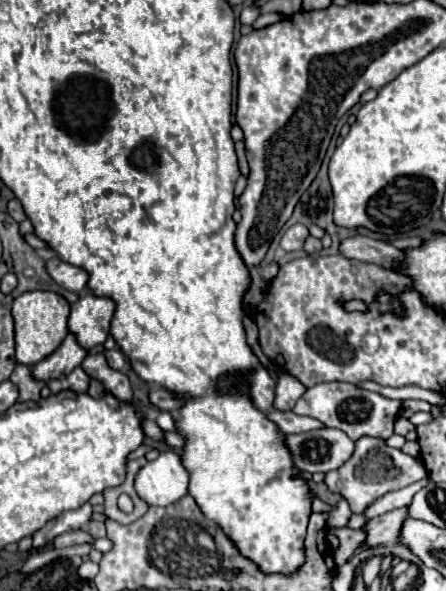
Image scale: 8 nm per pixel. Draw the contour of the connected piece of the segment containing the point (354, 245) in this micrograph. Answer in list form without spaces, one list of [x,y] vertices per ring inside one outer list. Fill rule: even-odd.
[[[353,236],[341,242],[341,254],[361,262],[373,262],[383,268],[397,268],[405,260],[405,252],[367,236]]]

